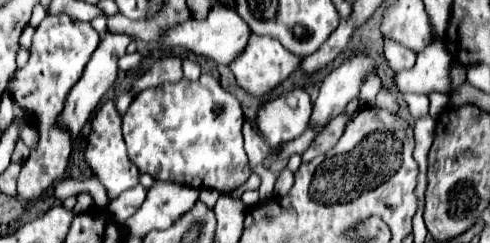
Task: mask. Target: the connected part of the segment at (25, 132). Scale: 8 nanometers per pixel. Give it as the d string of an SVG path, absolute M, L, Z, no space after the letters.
M23 124L21 128L19 128L19 136L25 140L25 144L30 149L37 145L37 140L39 138L38 131L35 130L32 126L27 126L27 124Z

